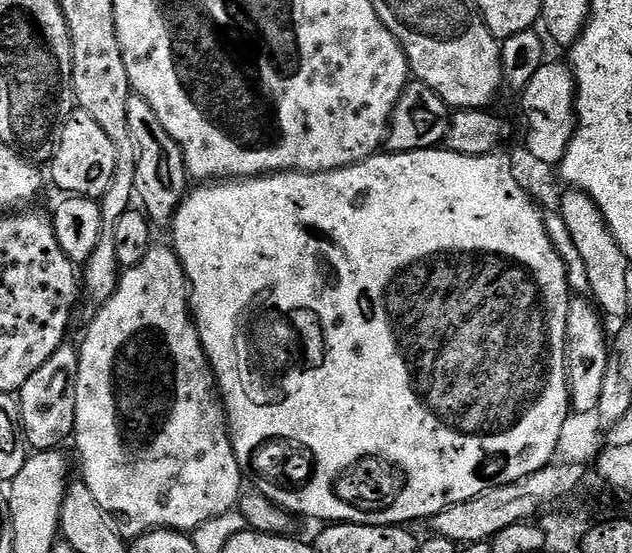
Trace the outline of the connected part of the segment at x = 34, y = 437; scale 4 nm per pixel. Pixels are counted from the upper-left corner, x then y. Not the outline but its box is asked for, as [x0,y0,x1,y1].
[19,343,78,452]

